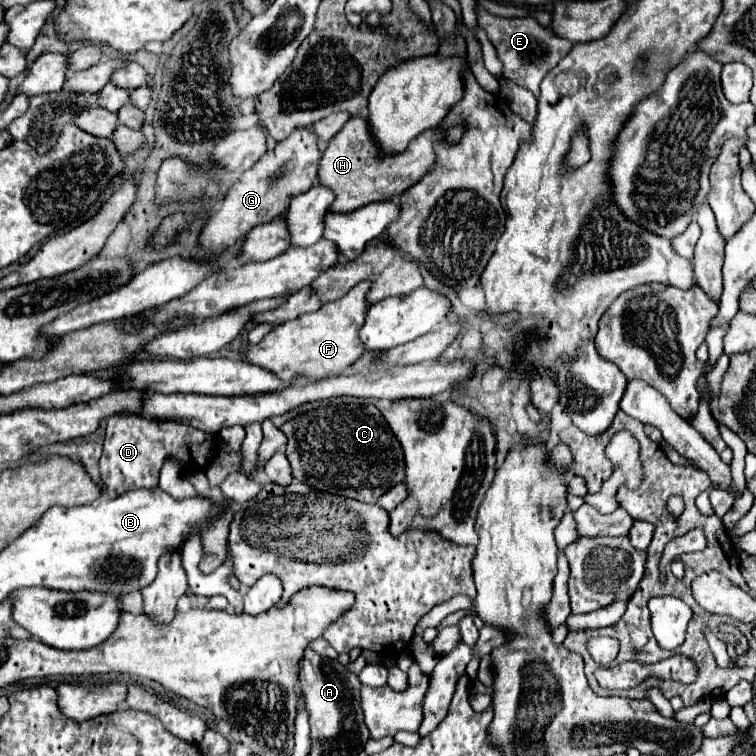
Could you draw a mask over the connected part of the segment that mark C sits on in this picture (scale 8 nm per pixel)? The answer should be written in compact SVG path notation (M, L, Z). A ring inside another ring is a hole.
M331 403L331 405L325 405L325 407L319 407L319 409L311 409L307 413L301 413L297 415L295 419L287 421L281 431L287 435L289 443L287 443L287 459L293 467L293 479L301 481L301 483L307 483L319 491L325 491L325 493L335 493L335 495L343 495L343 497L351 497L351 499L357 499L357 501L363 501L363 503L377 503L379 497L387 491L387 487L393 487L395 483L401 483L403 481L403 451L401 451L401 445L399 441L395 439L393 431L389 429L389 425L383 421L383 415L381 411L373 405L373 403Z

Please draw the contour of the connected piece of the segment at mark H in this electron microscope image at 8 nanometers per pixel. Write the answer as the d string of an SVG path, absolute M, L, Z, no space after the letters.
M361 117L349 119L343 125L343 129L327 143L327 147L319 159L319 171L317 171L319 183L335 193L331 211L339 211L339 213L355 211L355 209L375 203L375 201L397 199L407 187L415 185L427 173L427 167L431 167L431 163L435 161L435 151L433 151L435 139L447 139L449 143L457 143L459 135L463 135L463 127L453 127L445 135L439 133L437 129L431 129L431 131L421 133L415 139L415 143L411 143L403 153L397 153L397 155L391 155L385 159L377 159L379 149L377 149L375 139L371 137L371 131L369 131L365 119L361 119Z

